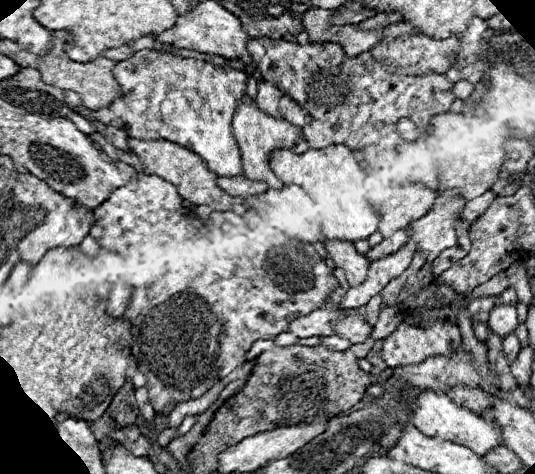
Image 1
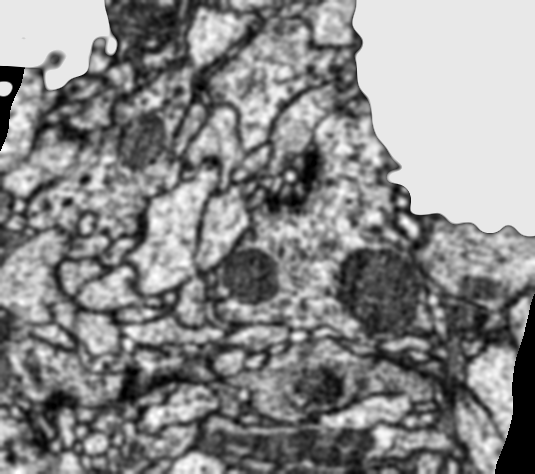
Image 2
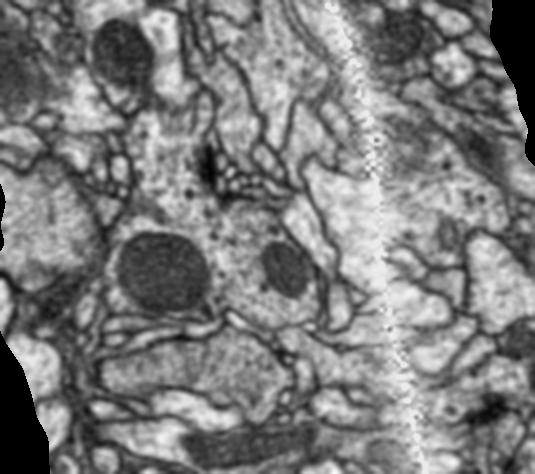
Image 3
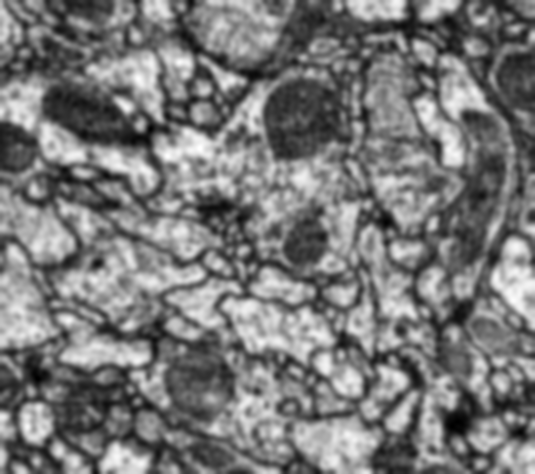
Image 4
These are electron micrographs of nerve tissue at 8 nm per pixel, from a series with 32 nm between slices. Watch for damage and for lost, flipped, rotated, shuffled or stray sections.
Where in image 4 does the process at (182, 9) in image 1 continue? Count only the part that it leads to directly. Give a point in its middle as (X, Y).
(92, 413)

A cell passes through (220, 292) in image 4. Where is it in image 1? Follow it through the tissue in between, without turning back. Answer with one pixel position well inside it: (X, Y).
(257, 137)

